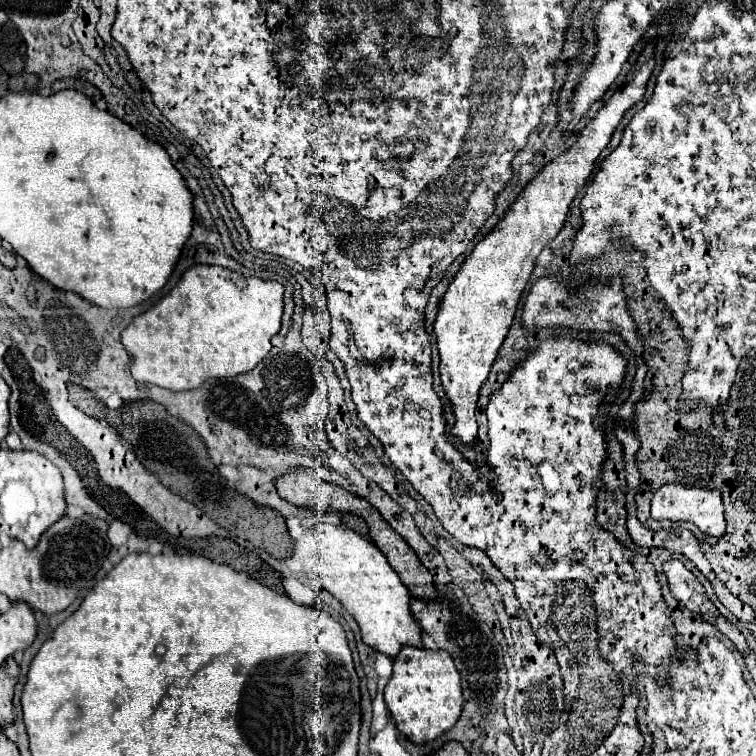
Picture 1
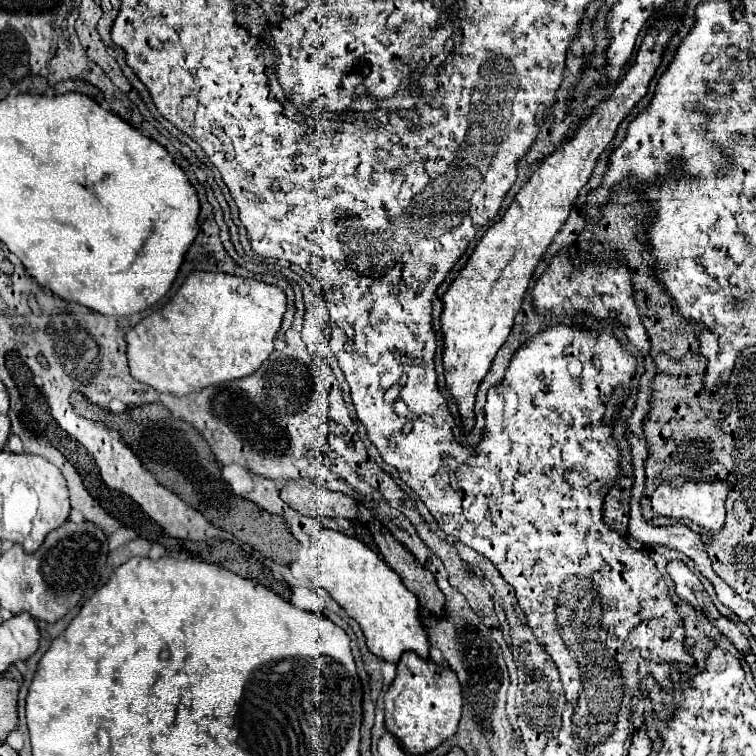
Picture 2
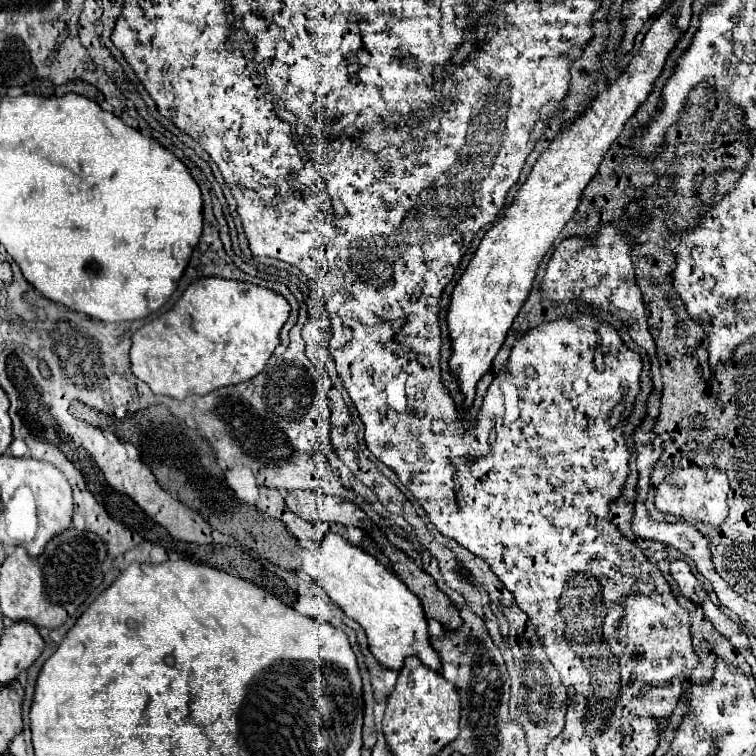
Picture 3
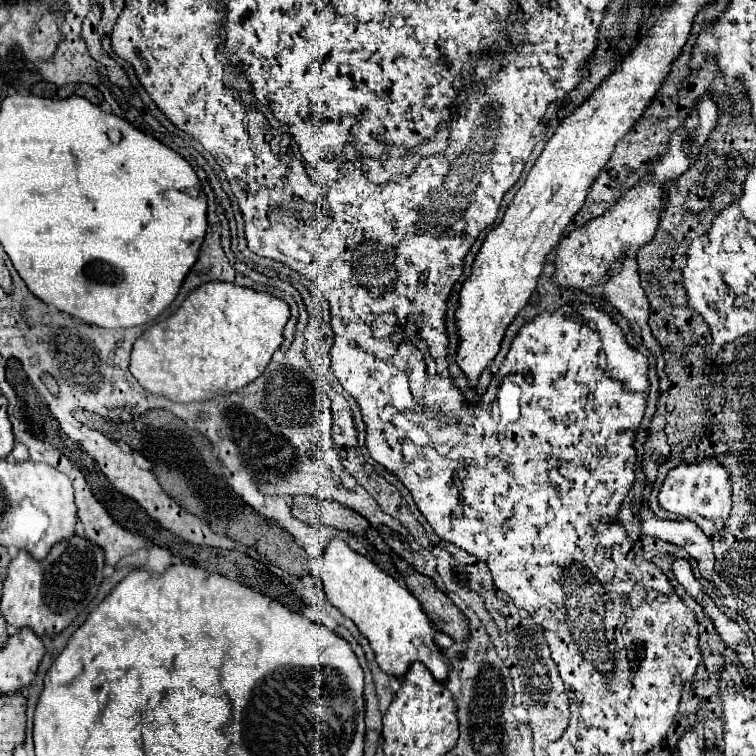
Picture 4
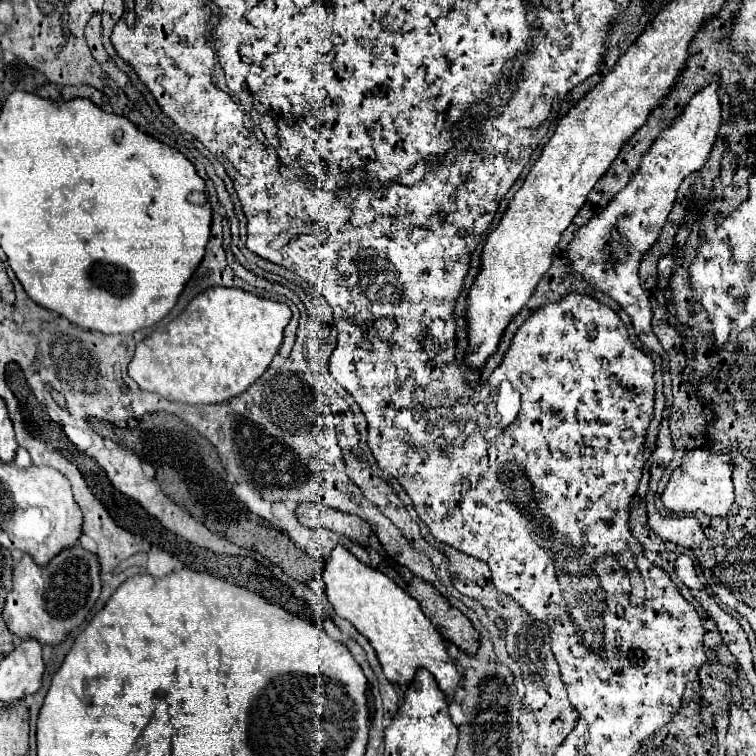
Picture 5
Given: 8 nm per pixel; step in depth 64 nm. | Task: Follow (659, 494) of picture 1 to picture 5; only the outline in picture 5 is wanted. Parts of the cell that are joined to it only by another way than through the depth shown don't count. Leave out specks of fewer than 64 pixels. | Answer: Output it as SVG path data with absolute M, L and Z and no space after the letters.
M696 448L684 456L684 462L674 470L664 494L662 504L670 512L704 512L708 516L726 516L734 504L734 486L732 486L732 456L728 452L714 454L710 448Z

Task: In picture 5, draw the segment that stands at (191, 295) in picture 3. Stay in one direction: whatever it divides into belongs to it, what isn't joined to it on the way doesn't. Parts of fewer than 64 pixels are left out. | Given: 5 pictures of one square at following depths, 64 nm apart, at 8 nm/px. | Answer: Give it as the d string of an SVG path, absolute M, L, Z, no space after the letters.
M210 288L162 330L136 346L128 376L140 390L156 392L172 402L218 404L254 384L278 352L292 312L282 302L258 298L238 288Z

